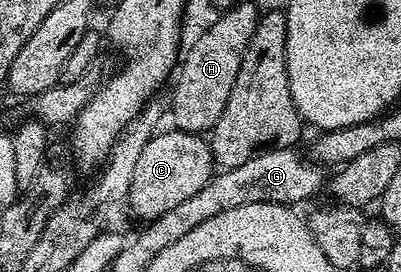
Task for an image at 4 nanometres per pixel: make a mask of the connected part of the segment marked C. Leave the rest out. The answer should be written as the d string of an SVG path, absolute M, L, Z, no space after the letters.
M158 130L151 141L143 145L143 154L139 161L135 161L127 207L141 221L163 217L163 213L187 201L194 193L199 193L199 189L203 189L203 185L207 185L207 181L215 174L213 148L208 138L192 131L165 130Z

